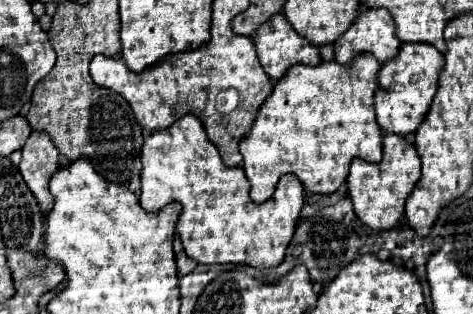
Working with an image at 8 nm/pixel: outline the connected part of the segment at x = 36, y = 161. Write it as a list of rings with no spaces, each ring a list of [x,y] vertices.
[[[31,132],[23,148],[23,160],[19,164],[19,170],[29,190],[35,194],[43,214],[47,214],[53,208],[53,198],[49,194],[47,182],[57,168],[59,168],[59,152],[53,140],[49,140],[49,134]]]

